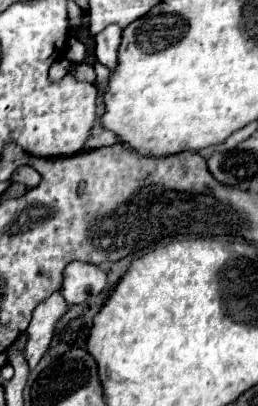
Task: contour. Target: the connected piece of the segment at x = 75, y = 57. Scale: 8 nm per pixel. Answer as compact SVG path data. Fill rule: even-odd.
M70 38L66 58L68 58L72 64L82 64L82 62L84 62L84 54L86 54L86 50L84 50L82 42L78 42L76 38Z

